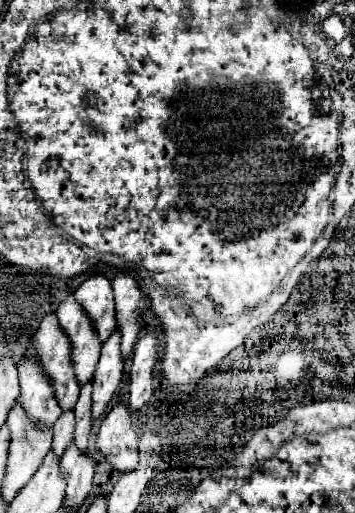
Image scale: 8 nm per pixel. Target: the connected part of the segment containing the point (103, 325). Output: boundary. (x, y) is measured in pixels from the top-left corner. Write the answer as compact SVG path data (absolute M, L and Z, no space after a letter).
M91 276L75 290L73 296L89 316L99 340L105 342L117 326L111 282L105 276Z

